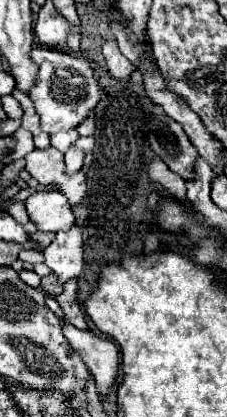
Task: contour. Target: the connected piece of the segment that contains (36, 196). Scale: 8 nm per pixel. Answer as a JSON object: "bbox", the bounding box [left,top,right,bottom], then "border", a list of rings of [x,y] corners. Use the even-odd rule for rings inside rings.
{"bbox":[27,191,75,231],"border":[[[35,191],[27,201],[27,213],[39,231],[65,231],[75,223],[69,199],[61,191]]]}

